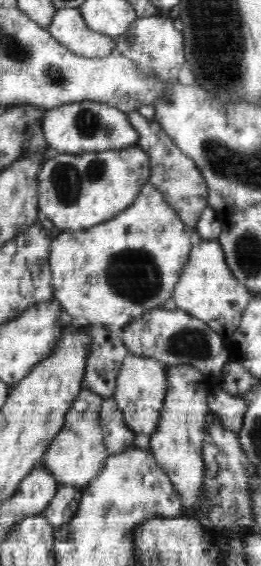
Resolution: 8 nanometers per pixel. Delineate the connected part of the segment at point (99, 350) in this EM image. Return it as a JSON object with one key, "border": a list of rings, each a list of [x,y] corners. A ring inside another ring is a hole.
{"border":[[[87,325],[92,346],[83,378],[82,388],[102,397],[113,397],[123,360],[129,354],[123,338],[111,334],[106,326]]]}

